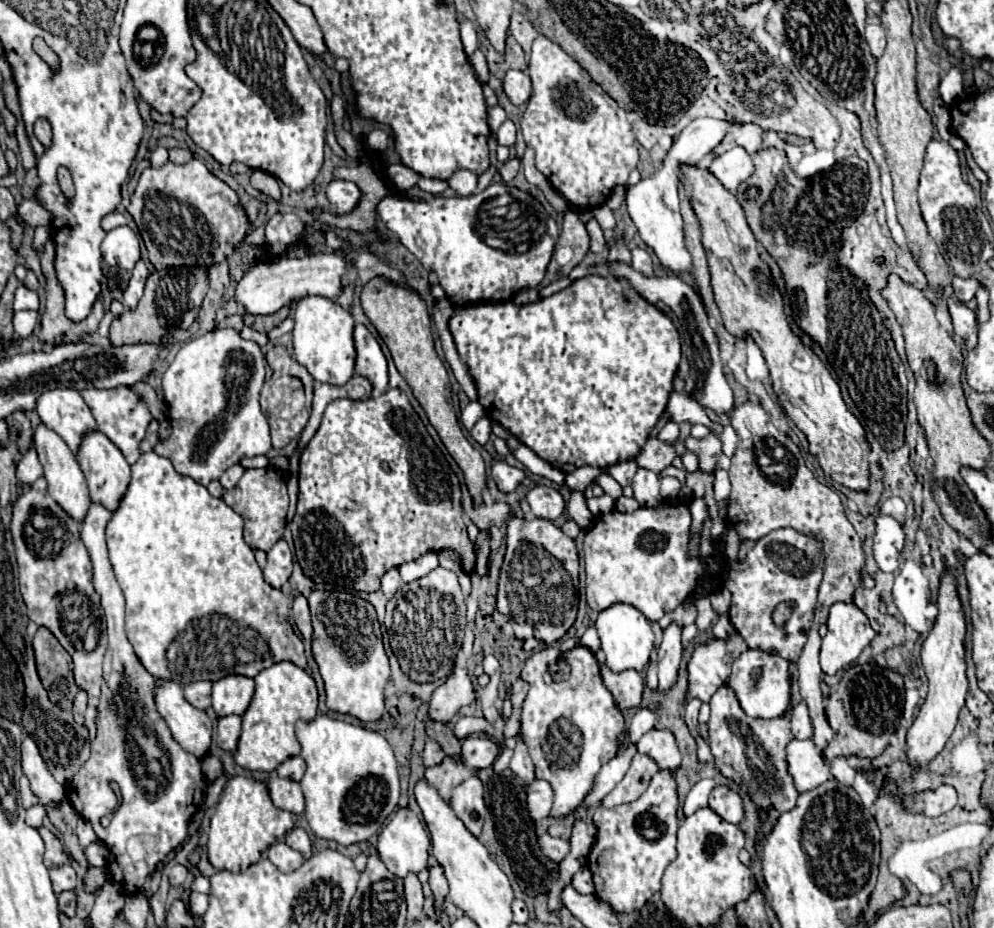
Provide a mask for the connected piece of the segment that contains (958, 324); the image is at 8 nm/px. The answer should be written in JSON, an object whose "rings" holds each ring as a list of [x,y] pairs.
{"rings":[[[948,297],[948,309],[954,325],[954,333],[964,339],[966,347],[976,345],[976,317],[974,311],[960,303],[956,297]]]}

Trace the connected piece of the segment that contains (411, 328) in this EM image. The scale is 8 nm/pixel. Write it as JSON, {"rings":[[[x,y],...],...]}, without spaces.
{"rings":[[[372,279],[360,295],[362,309],[370,323],[376,327],[382,341],[388,345],[390,355],[396,363],[396,369],[410,385],[414,397],[422,405],[422,409],[428,415],[428,421],[438,431],[444,447],[452,455],[452,459],[458,463],[458,467],[464,473],[464,481],[468,485],[468,491],[472,495],[474,505],[482,503],[482,491],[486,489],[486,471],[484,461],[480,453],[468,443],[464,437],[458,417],[452,411],[452,397],[450,397],[450,381],[444,363],[436,355],[434,341],[432,341],[432,329],[430,329],[430,315],[426,309],[426,303],[416,291],[410,291],[406,287],[392,287],[384,279]]]}

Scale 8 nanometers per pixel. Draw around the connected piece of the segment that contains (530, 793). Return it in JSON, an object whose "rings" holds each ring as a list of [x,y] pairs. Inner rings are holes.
{"rings":[[[536,779],[528,789],[524,787],[526,797],[528,797],[528,809],[530,809],[530,817],[540,821],[544,817],[550,815],[552,809],[552,801],[554,801],[554,789],[548,781]]]}

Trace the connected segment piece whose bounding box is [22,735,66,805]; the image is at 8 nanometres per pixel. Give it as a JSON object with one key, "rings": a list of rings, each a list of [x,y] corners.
{"rings":[[[26,735],[22,741],[22,771],[30,779],[32,791],[40,797],[42,805],[46,805],[48,801],[62,801],[66,797],[64,787],[56,783],[56,779],[48,771],[38,743],[30,735]]]}

